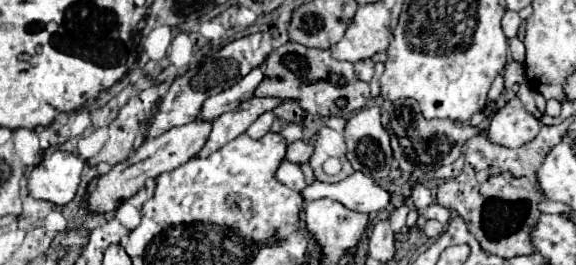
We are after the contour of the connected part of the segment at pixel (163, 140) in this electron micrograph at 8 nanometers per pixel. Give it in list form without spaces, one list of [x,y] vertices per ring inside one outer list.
[[[197,119],[193,123],[187,123],[187,125],[181,125],[181,127],[173,127],[173,129],[169,129],[167,133],[163,133],[159,137],[147,139],[143,143],[143,147],[131,151],[131,155],[125,161],[113,165],[109,173],[105,173],[103,177],[97,179],[97,185],[91,191],[91,195],[89,195],[89,211],[91,213],[107,213],[119,201],[133,197],[145,185],[147,177],[155,179],[161,173],[167,173],[167,171],[173,171],[173,169],[181,167],[183,163],[187,163],[191,157],[195,157],[199,153],[199,149],[207,141],[209,131],[211,131],[211,123]]]

